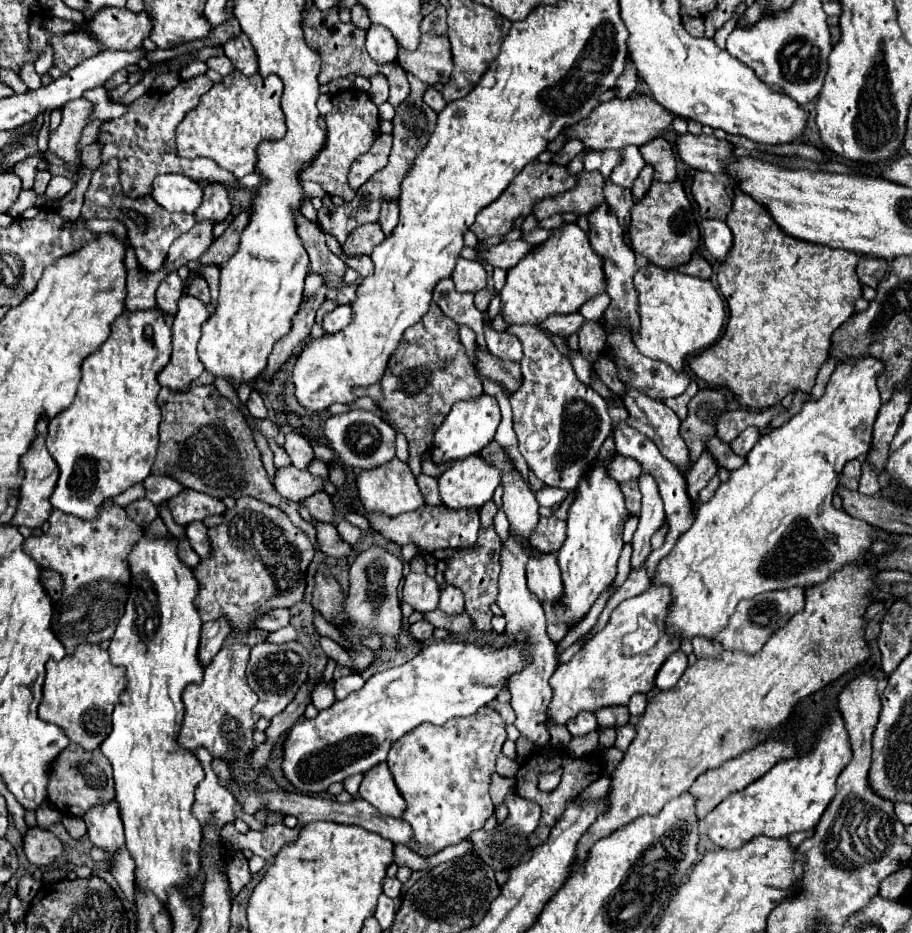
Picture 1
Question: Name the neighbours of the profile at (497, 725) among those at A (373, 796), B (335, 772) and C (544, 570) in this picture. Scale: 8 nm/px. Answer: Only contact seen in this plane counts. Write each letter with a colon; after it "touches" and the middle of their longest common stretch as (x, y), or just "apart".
A: touches (397, 787)
B: touches (434, 724)
C: apart

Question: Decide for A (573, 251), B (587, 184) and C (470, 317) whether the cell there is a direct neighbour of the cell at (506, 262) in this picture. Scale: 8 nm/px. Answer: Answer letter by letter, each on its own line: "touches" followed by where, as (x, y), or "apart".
A: touches (521, 259)
B: apart
C: apart

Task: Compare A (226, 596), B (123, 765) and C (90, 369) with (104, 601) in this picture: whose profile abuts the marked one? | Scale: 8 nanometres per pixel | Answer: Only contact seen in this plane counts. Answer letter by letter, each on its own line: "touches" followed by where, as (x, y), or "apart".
A: apart
B: touches (129, 586)
C: touches (80, 517)

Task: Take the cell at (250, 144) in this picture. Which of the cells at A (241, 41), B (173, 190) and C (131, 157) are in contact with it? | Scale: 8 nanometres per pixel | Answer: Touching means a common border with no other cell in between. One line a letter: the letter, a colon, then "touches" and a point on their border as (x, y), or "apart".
A: touches (243, 74)
B: apart
C: touches (204, 157)

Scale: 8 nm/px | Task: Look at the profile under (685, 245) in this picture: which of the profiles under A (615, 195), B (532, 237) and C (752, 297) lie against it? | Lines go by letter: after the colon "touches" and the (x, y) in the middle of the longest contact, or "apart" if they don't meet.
A: touches (629, 215)
B: apart
C: apart

